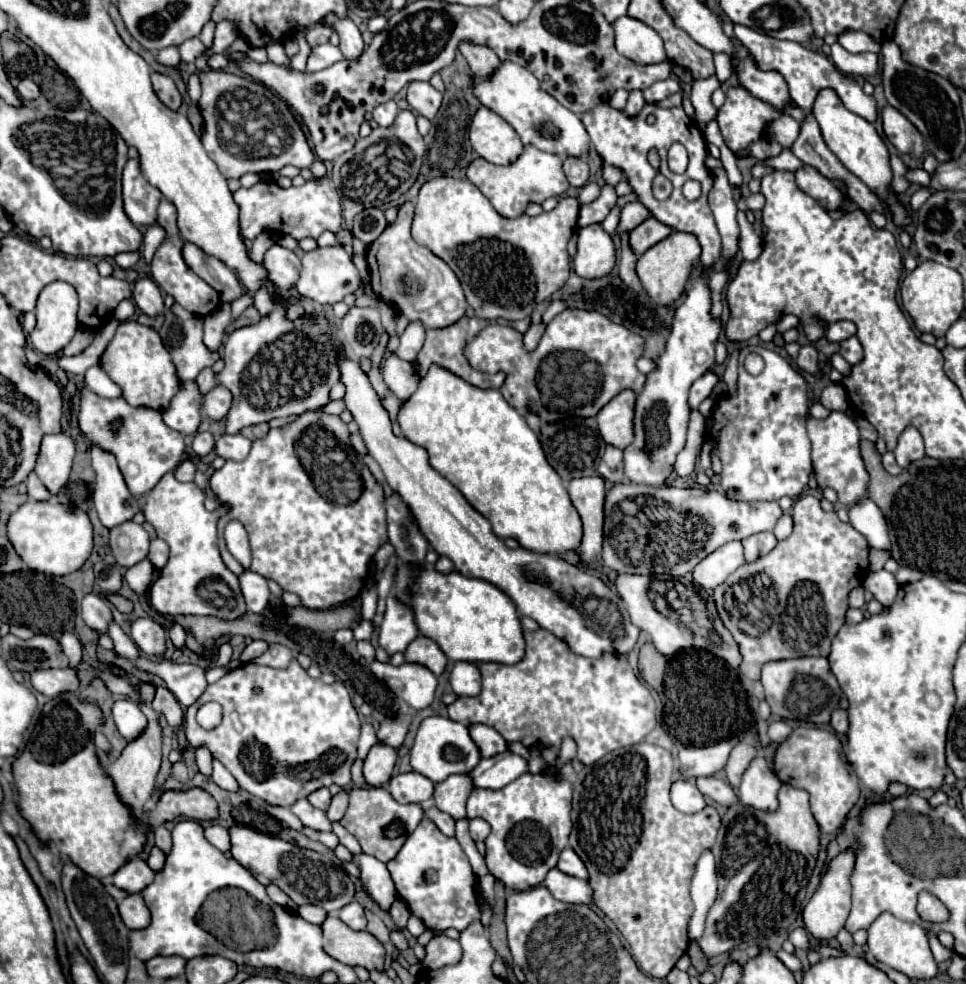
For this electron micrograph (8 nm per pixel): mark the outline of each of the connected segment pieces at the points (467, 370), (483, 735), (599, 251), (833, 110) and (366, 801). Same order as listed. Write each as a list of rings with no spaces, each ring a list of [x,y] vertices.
[[[466,316],[460,318],[456,324],[452,324],[448,328],[426,330],[426,342],[424,342],[424,346],[422,346],[420,354],[418,354],[418,366],[416,366],[418,376],[422,378],[428,372],[428,368],[432,364],[436,364],[436,366],[442,366],[442,368],[454,372],[456,376],[460,376],[462,380],[466,380],[468,384],[472,384],[476,388],[500,388],[504,384],[504,380],[506,380],[506,374],[504,372],[488,374],[488,372],[480,372],[480,370],[476,370],[476,368],[470,366],[468,358],[464,356],[464,348],[466,348],[466,344],[470,340],[472,340],[472,334],[470,334],[470,318],[466,318]]]
[[[472,724],[468,730],[470,730],[472,740],[480,748],[482,758],[490,758],[490,756],[496,756],[508,750],[508,742],[494,728],[486,724]]]
[[[600,224],[578,228],[578,252],[574,256],[574,270],[582,278],[602,278],[616,264],[614,242]]]
[[[820,90],[820,94],[816,96],[816,102],[812,106],[812,114],[814,114],[816,122],[820,124],[820,130],[824,134],[826,146],[836,154],[836,158],[840,158],[840,162],[852,174],[856,174],[870,190],[874,190],[880,198],[886,198],[886,202],[892,208],[894,222],[898,226],[906,226],[910,222],[908,210],[896,202],[894,194],[888,192],[888,184],[892,180],[892,170],[890,170],[890,162],[888,162],[888,148],[886,148],[884,140],[878,136],[874,124],[864,120],[864,118],[860,118],[858,114],[852,114],[840,102],[840,98],[836,98],[834,90]]]
[[[362,788],[350,790],[350,804],[340,824],[360,842],[362,852],[378,858],[380,862],[390,862],[422,818],[424,808],[420,804],[400,804],[384,788]]]

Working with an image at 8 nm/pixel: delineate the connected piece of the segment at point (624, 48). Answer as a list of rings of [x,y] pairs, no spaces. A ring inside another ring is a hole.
[[[622,16],[612,24],[612,28],[616,34],[616,50],[622,56],[638,64],[656,64],[666,60],[662,38],[656,30],[644,26],[644,22]]]

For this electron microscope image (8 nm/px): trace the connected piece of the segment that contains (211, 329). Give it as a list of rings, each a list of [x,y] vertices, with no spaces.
[[[222,304],[216,312],[204,318],[204,344],[210,350],[218,350],[228,324],[230,324],[230,304]]]

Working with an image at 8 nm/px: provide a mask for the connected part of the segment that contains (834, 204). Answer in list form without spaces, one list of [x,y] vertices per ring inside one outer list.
[[[802,166],[796,170],[796,184],[802,192],[806,192],[808,196],[812,196],[818,204],[822,204],[824,208],[836,210],[840,208],[840,204],[844,202],[842,192],[838,190],[838,186],[834,186],[832,180],[824,178],[816,168],[812,166]]]

